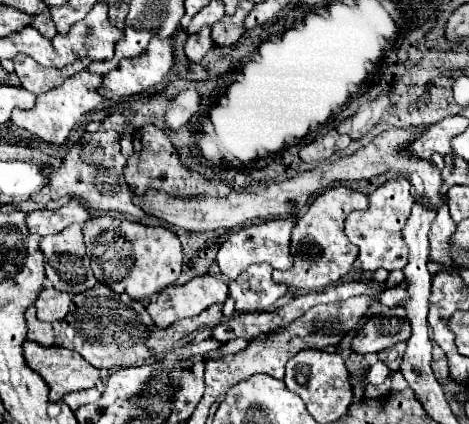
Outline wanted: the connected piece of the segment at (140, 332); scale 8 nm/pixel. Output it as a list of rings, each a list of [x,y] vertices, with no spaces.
[[[92,289],[72,297],[72,309],[62,319],[62,333],[58,337],[58,345],[76,351],[96,369],[110,371],[132,365],[150,365],[152,355],[157,355],[156,351],[166,355],[173,351],[173,346],[170,346],[172,342],[204,327],[212,328],[218,325],[223,318],[222,306],[223,303],[214,304],[196,317],[184,318],[167,329],[160,329],[154,325],[152,317],[140,301],[130,299],[128,295],[116,295],[110,289]]]

